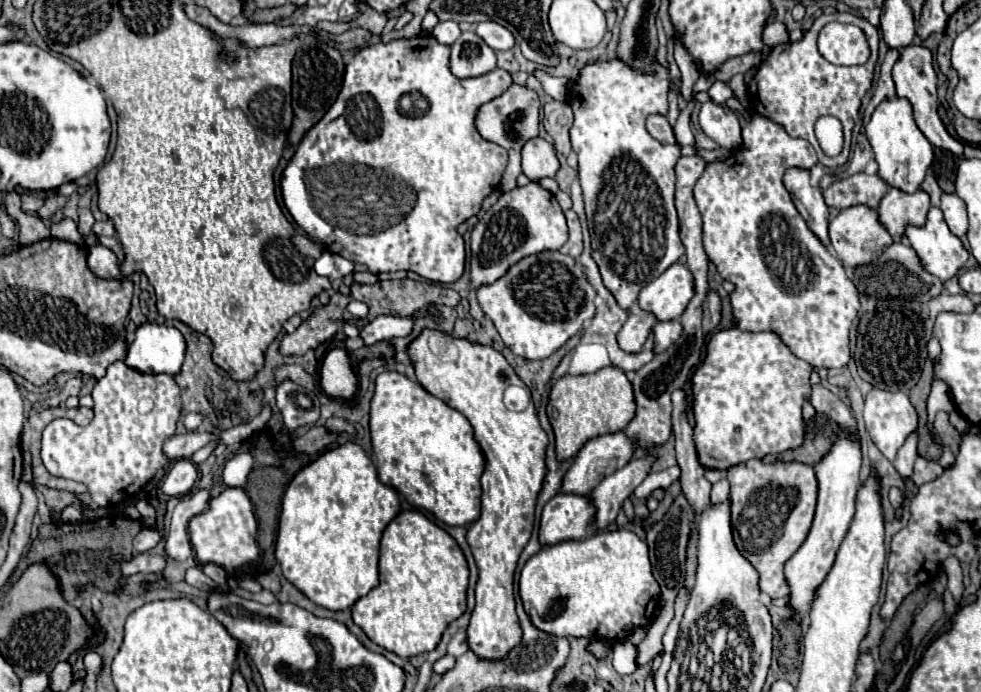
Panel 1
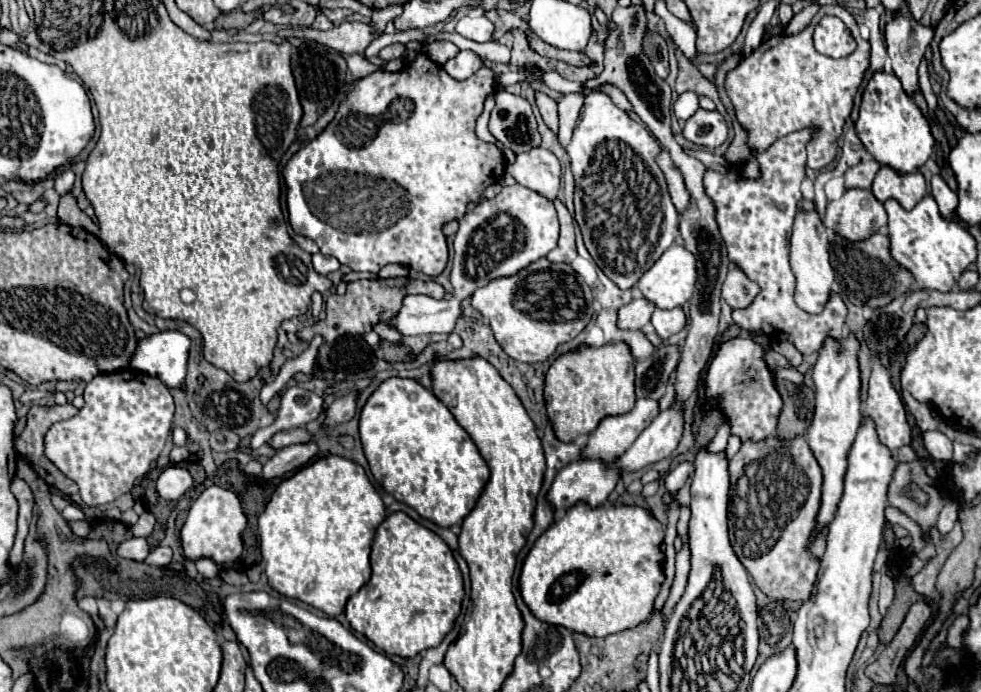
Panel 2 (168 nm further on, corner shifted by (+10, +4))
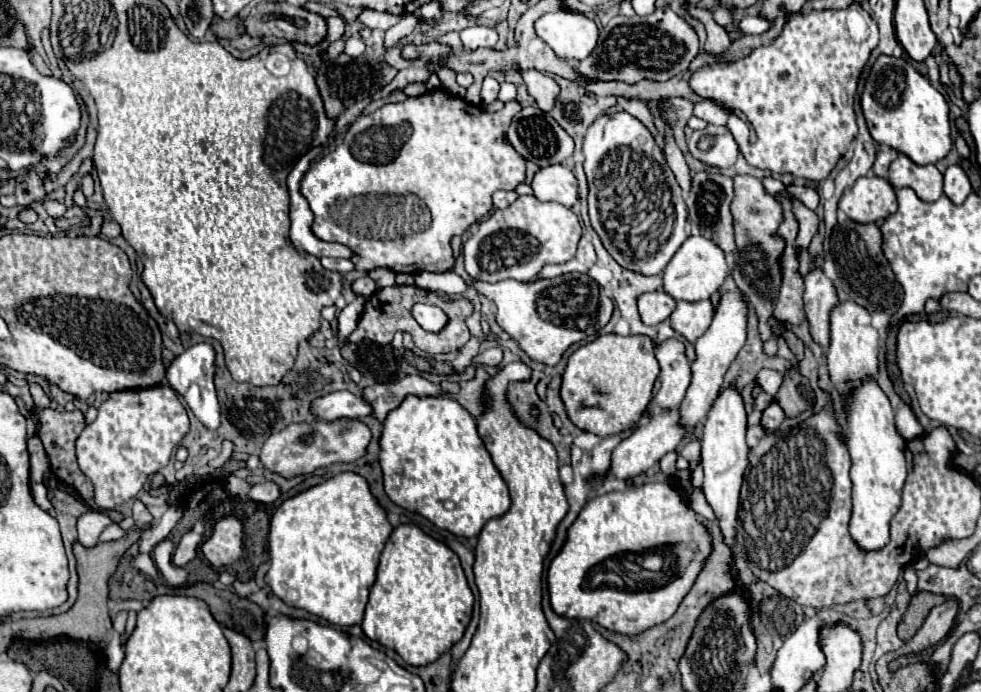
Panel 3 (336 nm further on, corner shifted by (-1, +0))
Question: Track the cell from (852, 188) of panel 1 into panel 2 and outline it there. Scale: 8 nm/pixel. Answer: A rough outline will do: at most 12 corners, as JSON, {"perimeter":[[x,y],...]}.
{"perimeter":[[872,157],[846,171],[846,187],[870,189],[880,163]]}

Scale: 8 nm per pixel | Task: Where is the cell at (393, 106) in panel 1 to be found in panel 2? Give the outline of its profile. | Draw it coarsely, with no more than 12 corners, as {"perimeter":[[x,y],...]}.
{"perimeter":[[426,55],[354,83],[284,167],[352,271],[440,275],[506,169],[494,73]]}

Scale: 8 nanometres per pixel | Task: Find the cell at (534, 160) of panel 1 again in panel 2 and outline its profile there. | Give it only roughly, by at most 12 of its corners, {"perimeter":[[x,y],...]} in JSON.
{"perimeter":[[538,147],[506,167],[520,185],[556,199],[560,161]]}

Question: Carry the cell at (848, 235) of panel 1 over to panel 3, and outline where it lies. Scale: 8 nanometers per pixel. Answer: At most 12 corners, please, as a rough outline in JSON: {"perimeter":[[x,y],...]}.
{"perimeter":[[861,177],[839,209],[853,223],[881,223],[897,211],[887,179]]}

